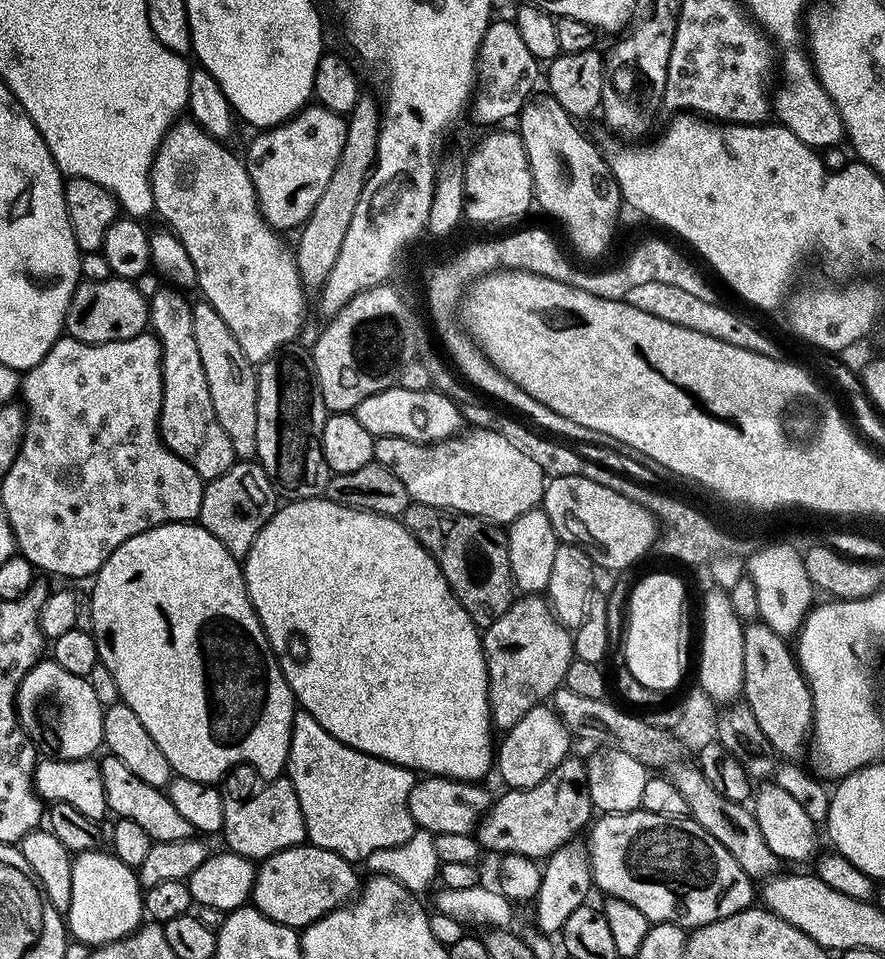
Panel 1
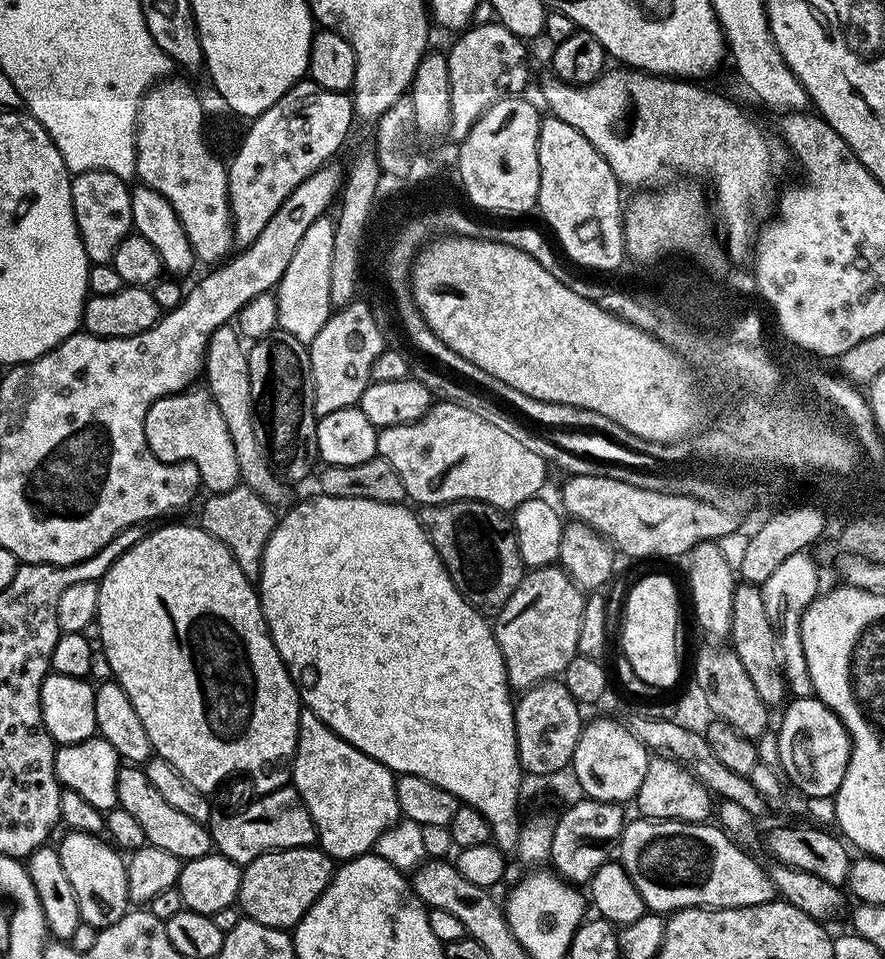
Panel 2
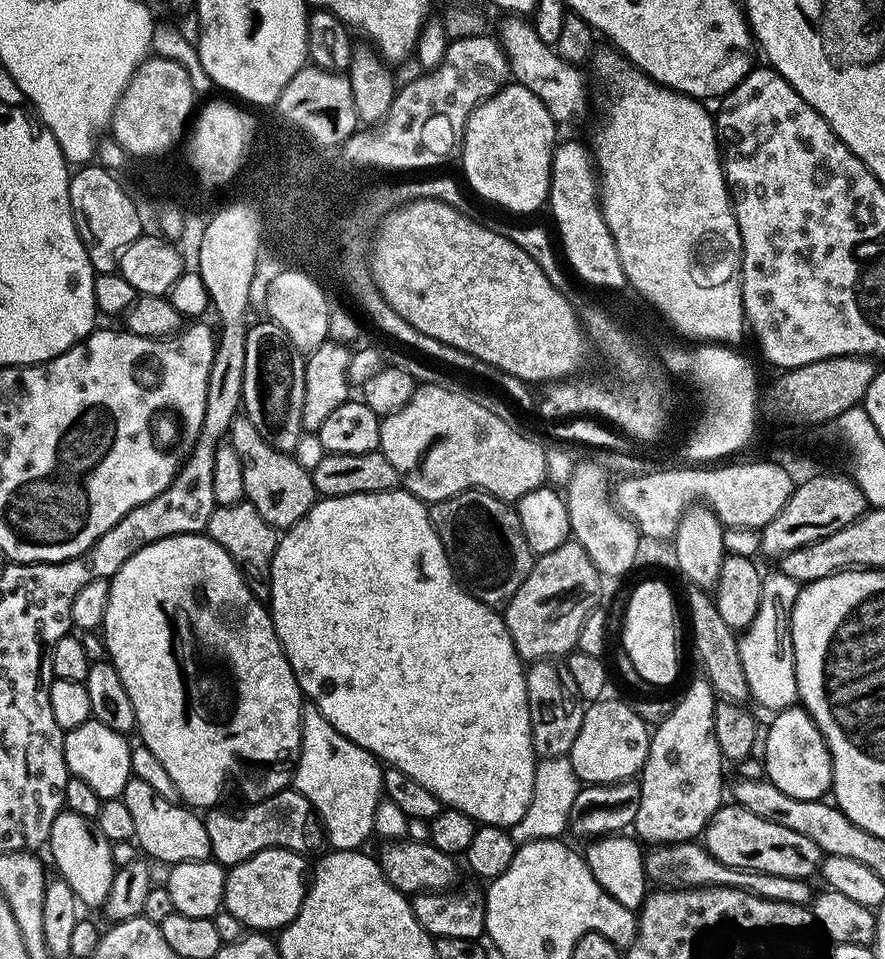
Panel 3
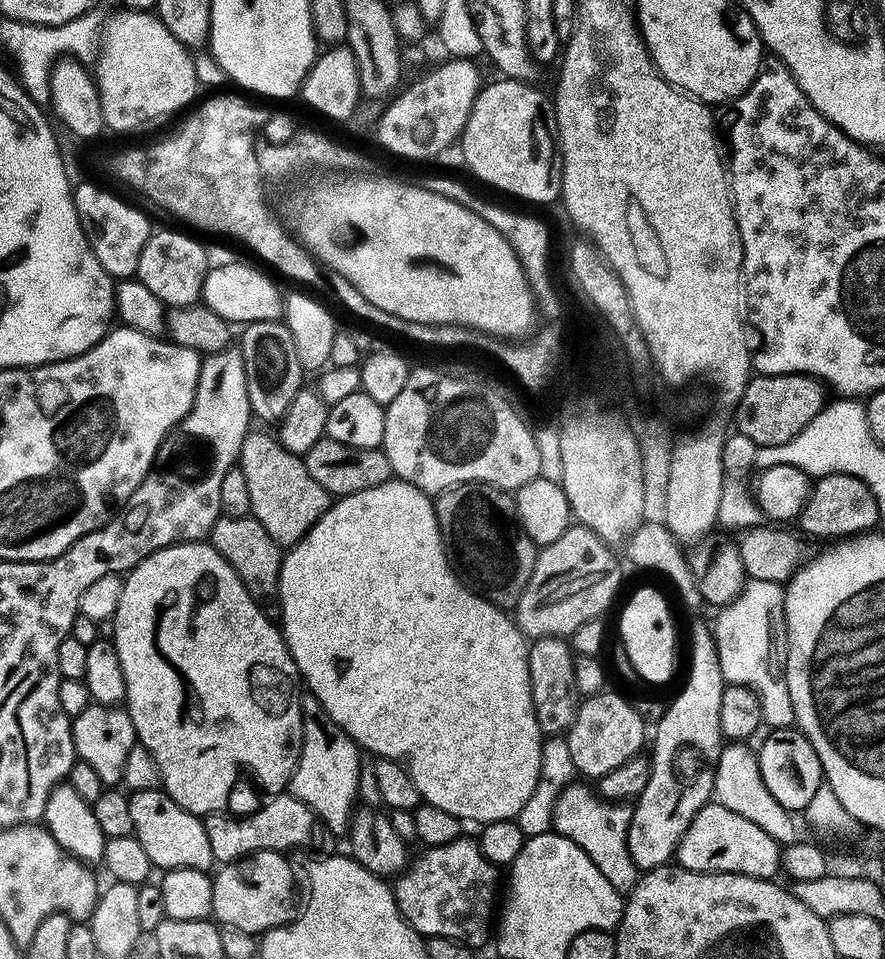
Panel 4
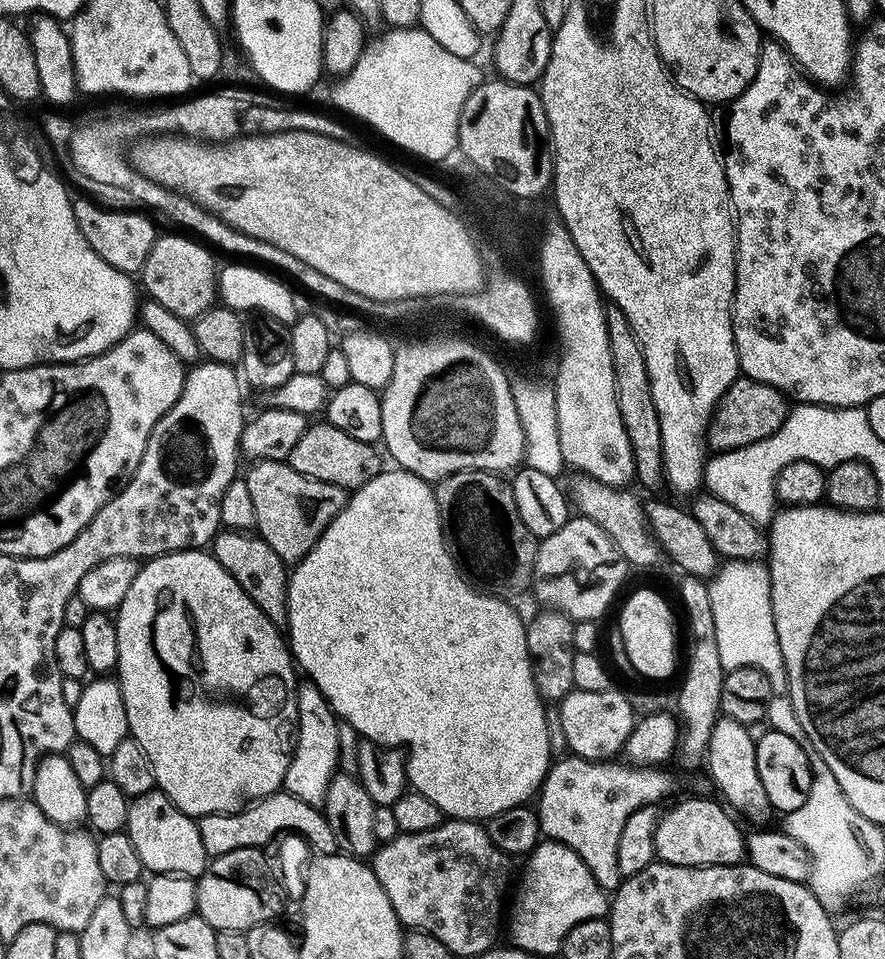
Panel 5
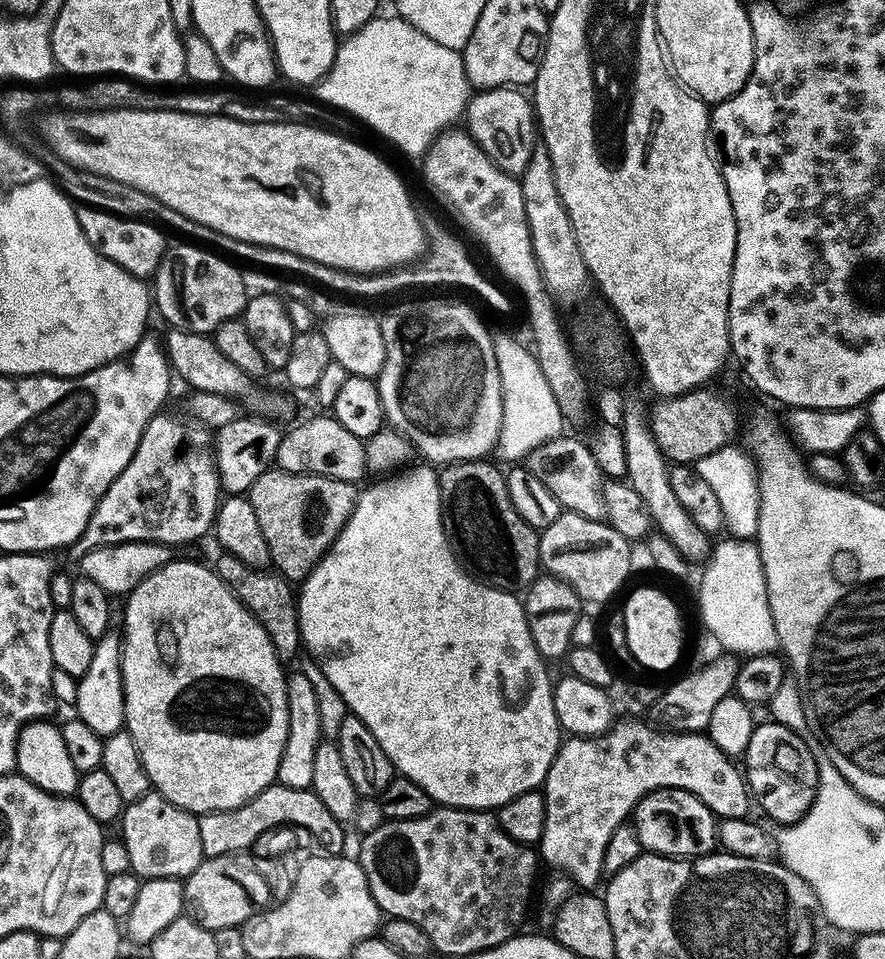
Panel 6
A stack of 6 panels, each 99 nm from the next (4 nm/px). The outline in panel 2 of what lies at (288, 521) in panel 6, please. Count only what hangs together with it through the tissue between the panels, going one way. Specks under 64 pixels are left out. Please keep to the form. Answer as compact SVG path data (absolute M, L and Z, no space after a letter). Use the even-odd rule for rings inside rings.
M231 323L223 324L214 334L208 336L208 349L204 355L203 375L208 376L206 387L211 392L218 410L222 410L222 419L226 421L226 430L230 430L230 442L234 442L234 454L238 454L238 470L240 479L250 490L254 490L258 495L270 505L287 505L289 485L276 475L273 467L268 462L267 456L261 445L259 435L256 431L256 415L252 413L252 395L250 394L250 366L248 365L248 348L242 339L239 331Z

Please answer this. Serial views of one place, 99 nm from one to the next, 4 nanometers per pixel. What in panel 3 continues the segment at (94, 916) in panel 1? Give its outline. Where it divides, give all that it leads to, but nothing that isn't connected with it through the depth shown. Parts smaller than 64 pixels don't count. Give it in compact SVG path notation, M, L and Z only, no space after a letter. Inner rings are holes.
M61 810L58 818L54 818L54 826L50 826L46 848L47 851L52 851L52 860L60 871L57 872L59 879L65 880L70 890L74 890L77 901L85 909L99 909L107 902L118 864L112 861L113 845L105 836L100 835L93 821L73 812Z

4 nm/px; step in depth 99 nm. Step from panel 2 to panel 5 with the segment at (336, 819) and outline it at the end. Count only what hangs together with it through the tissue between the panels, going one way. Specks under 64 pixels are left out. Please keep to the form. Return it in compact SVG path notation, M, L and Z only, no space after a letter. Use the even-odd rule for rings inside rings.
M304 682L296 690L296 738L292 750L292 761L286 770L283 791L289 792L294 798L302 798L302 802L323 805L327 788L331 784L332 777L338 772L340 763L340 743L338 742L338 730L341 721L326 702L322 690L310 682Z

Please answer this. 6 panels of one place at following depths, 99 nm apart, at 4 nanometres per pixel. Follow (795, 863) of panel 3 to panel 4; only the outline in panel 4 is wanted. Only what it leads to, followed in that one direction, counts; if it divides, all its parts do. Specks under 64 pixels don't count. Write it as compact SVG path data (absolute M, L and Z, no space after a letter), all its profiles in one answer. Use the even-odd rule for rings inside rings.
M709 802L698 810L694 822L682 834L674 857L679 867L691 872L733 872L763 880L773 879L782 868L782 844L747 818Z

